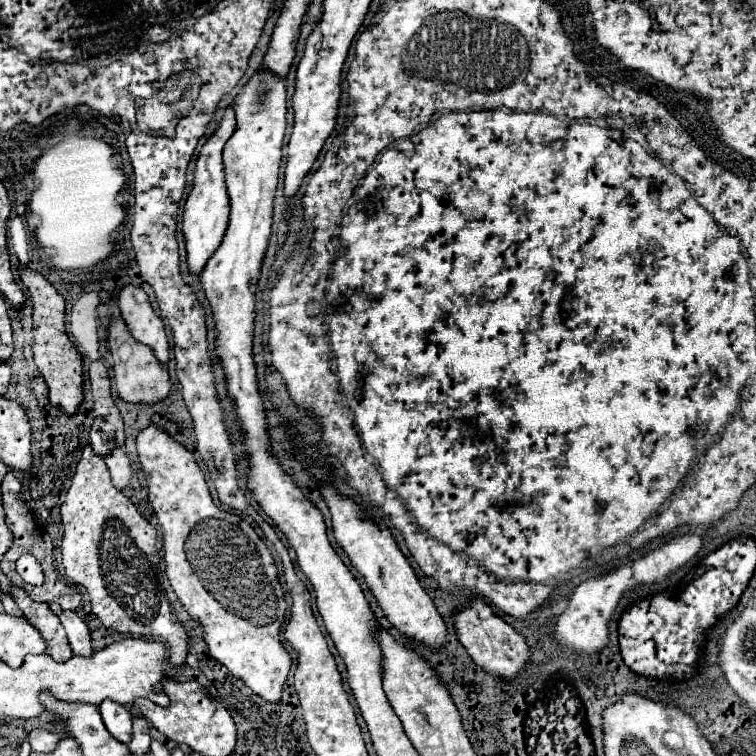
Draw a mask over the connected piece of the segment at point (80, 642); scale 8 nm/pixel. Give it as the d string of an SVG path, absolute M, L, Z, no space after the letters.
M61 611L59 619L61 619L61 625L67 631L73 655L89 657L93 653L93 645L91 645L91 635L89 635L85 621L75 611Z

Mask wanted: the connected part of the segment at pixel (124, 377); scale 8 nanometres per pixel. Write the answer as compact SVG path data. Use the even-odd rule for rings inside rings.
M115 319L109 327L109 349L113 355L117 393L123 401L153 405L153 403L163 401L169 395L171 381L169 381L167 369L161 363L157 363L155 353L147 345L133 339L133 335L127 331L127 325L123 323L123 319Z

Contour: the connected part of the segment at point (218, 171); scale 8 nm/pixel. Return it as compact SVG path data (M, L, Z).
M233 107L225 109L225 117L219 125L219 129L215 131L213 137L209 137L209 141L203 145L199 159L197 159L197 169L195 169L195 187L185 203L185 213L183 213L183 235L185 235L185 245L187 245L187 265L189 265L189 273L193 275L201 275L203 267L207 265L207 259L217 251L219 243L223 241L223 235L227 231L227 223L229 223L229 195L227 195L227 187L225 187L225 171L223 171L223 159L221 159L221 151L227 143L227 139L233 135L235 131L235 111Z

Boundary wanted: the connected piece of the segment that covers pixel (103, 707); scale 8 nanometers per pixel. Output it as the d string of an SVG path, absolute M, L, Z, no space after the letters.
M103 701L99 705L103 723L107 727L107 731L121 743L129 743L131 741L131 713L127 711L127 707L119 705L119 703L111 703L111 701Z

